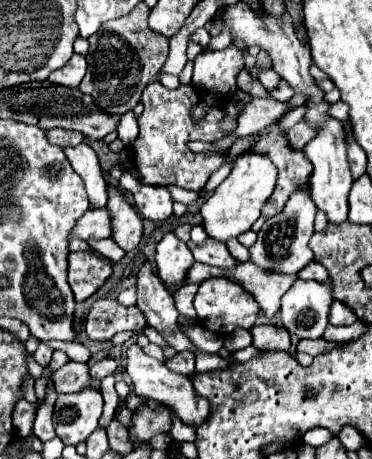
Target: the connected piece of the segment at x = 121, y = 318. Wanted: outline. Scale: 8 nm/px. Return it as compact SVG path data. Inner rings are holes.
M96 300L86 316L86 334L90 340L106 342L122 330L142 330L146 324L136 306L122 306L116 300Z

